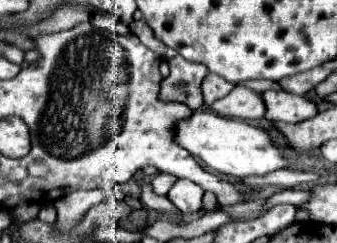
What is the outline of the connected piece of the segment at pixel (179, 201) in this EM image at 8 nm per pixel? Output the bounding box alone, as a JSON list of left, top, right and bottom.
[167,180,203,214]

